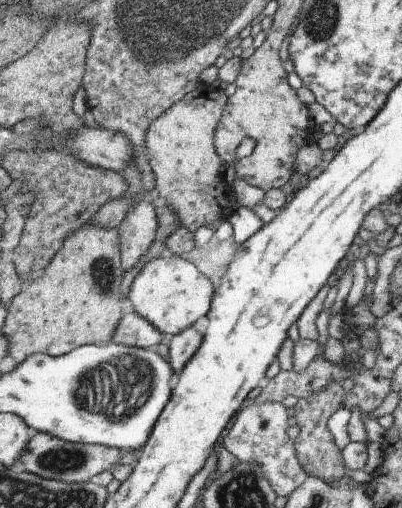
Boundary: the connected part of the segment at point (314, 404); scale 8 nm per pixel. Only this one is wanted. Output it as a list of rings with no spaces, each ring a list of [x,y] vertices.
[[[332,380],[323,390],[313,396],[298,399],[291,410],[292,422],[296,423],[300,432],[294,441],[294,450],[300,466],[308,476],[323,480],[338,480],[346,475],[346,467],[342,463],[342,455],[334,444],[334,438],[326,423],[343,403],[344,393],[336,380]]]

